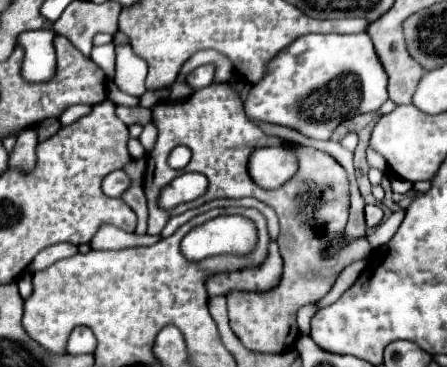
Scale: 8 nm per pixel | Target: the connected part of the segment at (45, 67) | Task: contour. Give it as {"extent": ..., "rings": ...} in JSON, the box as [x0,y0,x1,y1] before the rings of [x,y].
{"extent":[16,31,56,83],"rings":[[[24,31],[16,37],[16,43],[24,47],[21,74],[28,83],[44,83],[56,75],[52,39],[54,31]]]}

